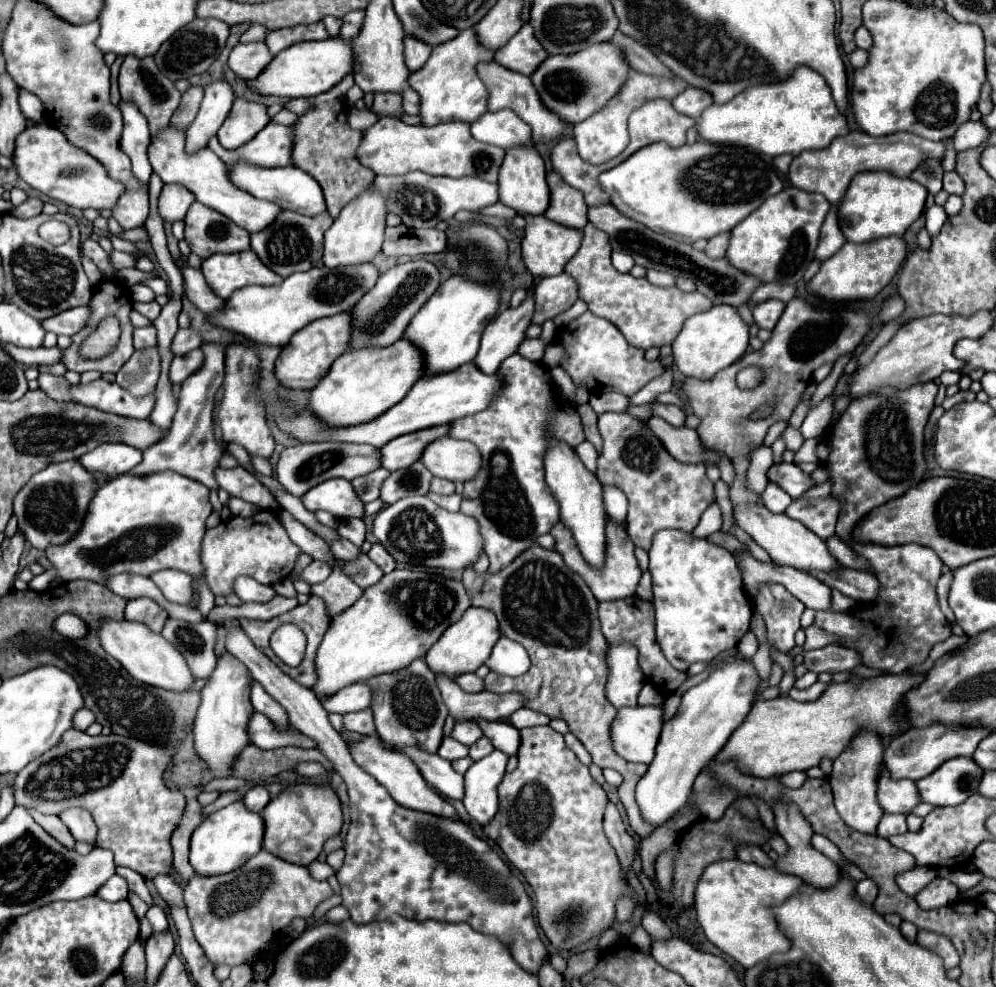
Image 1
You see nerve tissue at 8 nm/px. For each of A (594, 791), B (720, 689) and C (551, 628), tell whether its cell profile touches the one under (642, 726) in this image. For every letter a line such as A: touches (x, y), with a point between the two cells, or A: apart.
A: apart
B: touches (656, 745)
C: touches (616, 751)

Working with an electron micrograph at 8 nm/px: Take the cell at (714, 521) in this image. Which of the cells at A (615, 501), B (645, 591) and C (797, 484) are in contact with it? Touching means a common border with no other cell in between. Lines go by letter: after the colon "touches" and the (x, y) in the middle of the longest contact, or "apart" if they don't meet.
A: apart
B: apart
C: apart

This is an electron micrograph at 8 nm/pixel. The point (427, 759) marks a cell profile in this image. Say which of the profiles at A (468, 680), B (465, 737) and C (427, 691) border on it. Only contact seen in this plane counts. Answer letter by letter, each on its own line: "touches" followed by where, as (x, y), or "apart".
A: apart
B: apart
C: touches (420, 748)

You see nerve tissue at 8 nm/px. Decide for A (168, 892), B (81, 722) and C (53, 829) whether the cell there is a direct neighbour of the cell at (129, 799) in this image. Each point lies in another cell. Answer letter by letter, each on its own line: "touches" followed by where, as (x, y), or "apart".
A: touches (160, 874)
B: touches (78, 729)
C: touches (43, 812)

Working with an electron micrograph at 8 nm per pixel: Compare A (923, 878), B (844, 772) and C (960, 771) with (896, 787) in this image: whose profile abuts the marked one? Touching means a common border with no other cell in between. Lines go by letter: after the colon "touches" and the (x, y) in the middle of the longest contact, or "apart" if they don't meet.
A: apart
B: touches (876, 789)
C: touches (918, 792)

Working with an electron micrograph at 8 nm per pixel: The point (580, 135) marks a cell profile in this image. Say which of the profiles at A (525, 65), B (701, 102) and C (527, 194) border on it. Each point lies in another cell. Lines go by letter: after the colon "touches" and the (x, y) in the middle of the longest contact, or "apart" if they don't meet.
A: apart
B: touches (679, 92)
C: apart

